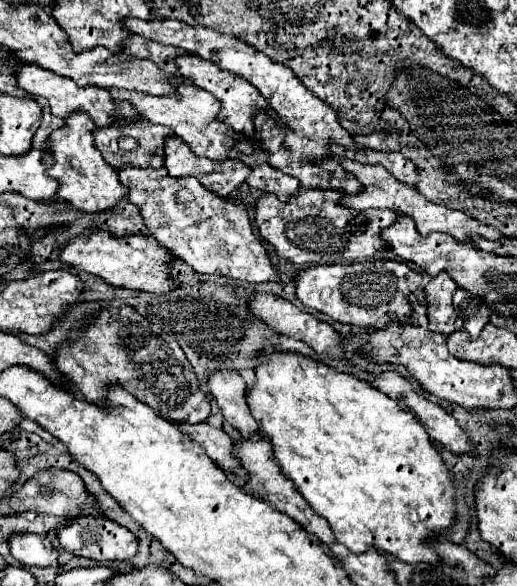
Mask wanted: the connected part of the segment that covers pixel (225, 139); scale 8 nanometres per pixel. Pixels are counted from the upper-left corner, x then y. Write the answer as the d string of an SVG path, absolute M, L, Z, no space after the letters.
M181 84L173 96L149 96L141 92L129 92L129 90L111 90L111 98L117 102L131 102L131 106L137 108L137 114L141 118L147 118L153 124L171 128L171 132L183 138L183 142L197 156L205 156L211 160L225 160L229 148L236 148L247 155L258 148L252 140L245 139L239 142L235 138L235 132L229 126L225 126L223 122L217 122L215 116L217 116L217 110L221 110L217 98L213 98L213 94L205 90L197 90L197 86L193 84Z

